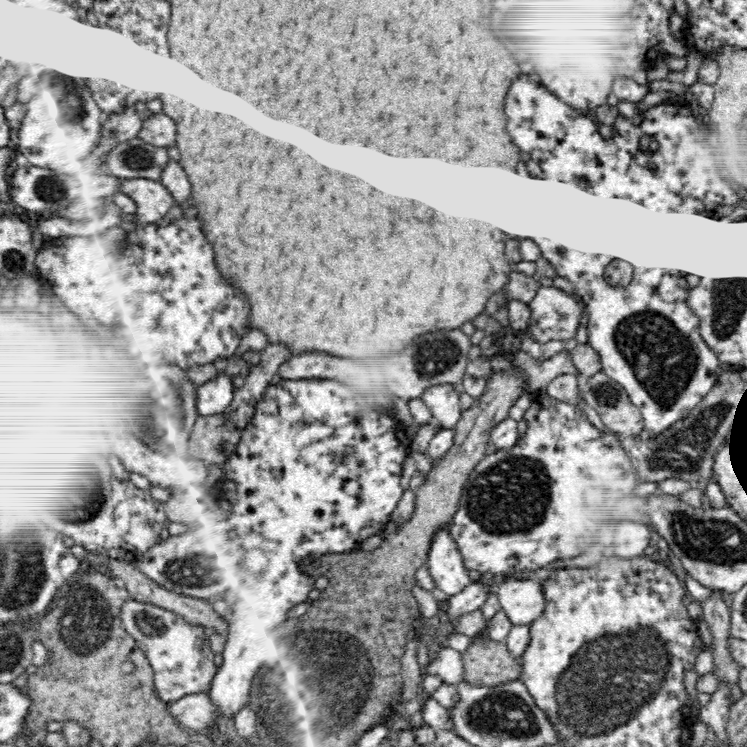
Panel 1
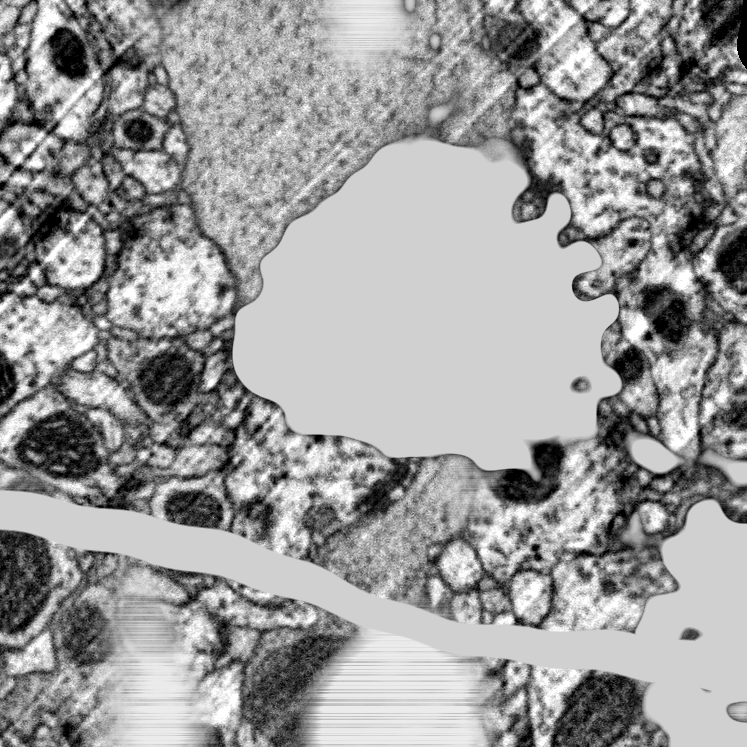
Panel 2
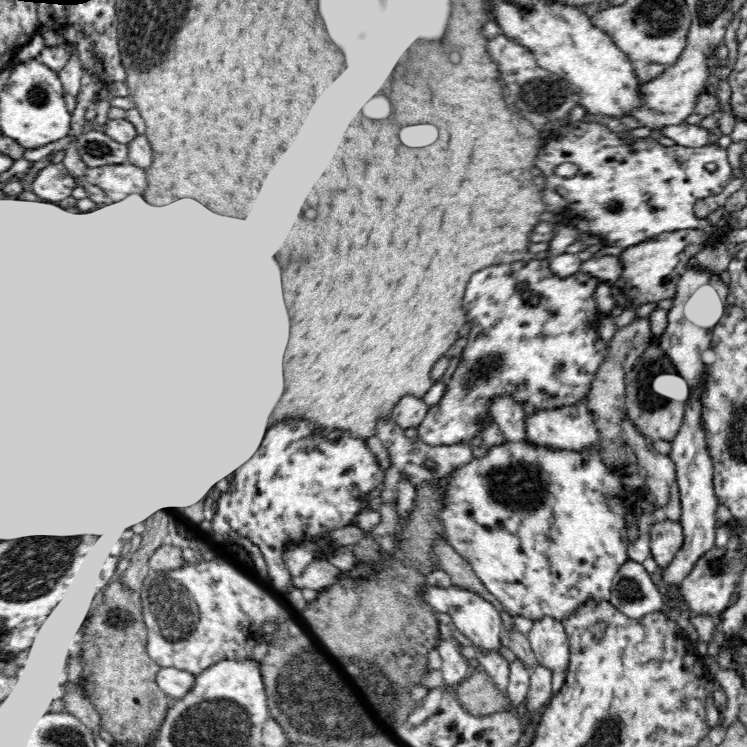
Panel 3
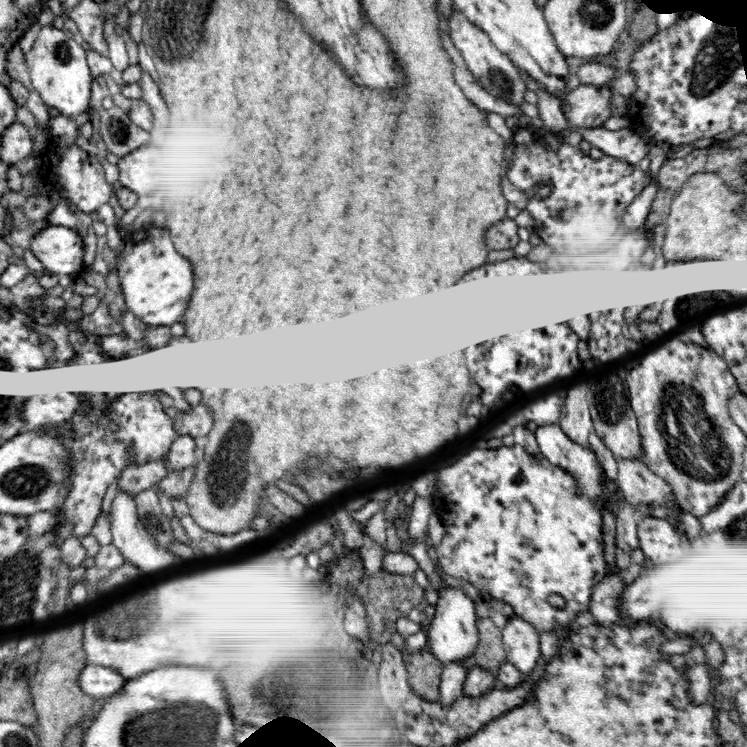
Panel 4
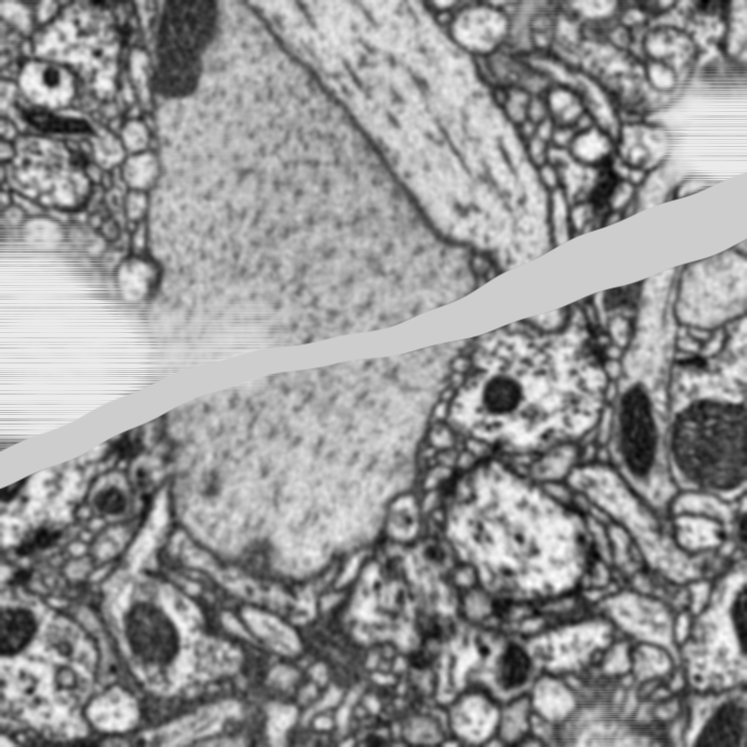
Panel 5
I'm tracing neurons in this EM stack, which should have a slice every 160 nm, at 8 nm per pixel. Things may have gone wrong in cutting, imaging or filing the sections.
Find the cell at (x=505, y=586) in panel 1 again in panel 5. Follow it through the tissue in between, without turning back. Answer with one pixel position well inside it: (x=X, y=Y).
(x=550, y=697)

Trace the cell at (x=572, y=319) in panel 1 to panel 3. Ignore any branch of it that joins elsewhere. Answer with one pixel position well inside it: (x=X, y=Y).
(x=656, y=263)

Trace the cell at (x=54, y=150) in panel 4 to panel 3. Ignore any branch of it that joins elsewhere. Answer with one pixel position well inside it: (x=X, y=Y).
(x=53, y=184)

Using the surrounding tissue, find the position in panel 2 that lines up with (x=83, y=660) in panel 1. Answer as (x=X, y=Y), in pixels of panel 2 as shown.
(x=79, y=661)

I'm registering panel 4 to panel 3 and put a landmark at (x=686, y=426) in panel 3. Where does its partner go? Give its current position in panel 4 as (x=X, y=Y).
(x=639, y=430)

